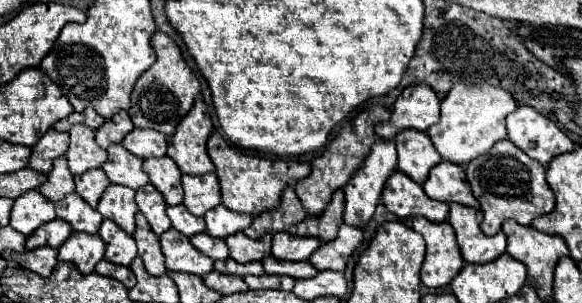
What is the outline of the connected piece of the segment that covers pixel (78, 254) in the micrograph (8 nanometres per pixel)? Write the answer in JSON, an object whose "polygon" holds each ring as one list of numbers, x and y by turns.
{"polygon":[[73,232,59,248,59,262,73,262,83,274,91,274,105,256,105,244,99,234]]}

